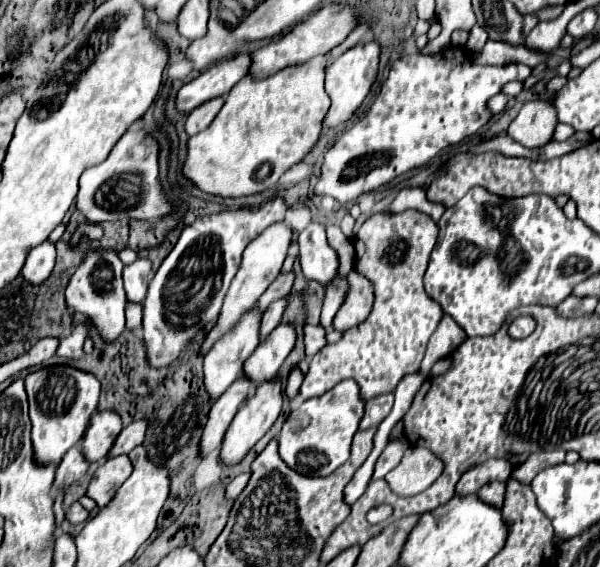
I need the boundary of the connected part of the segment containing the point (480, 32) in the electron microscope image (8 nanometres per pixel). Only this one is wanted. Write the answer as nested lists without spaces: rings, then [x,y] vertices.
[[[473,26],[471,28],[471,32],[469,32],[469,40],[467,40],[467,48],[471,50],[471,52],[479,52],[483,46],[485,46],[485,42],[487,42],[487,34],[485,34],[485,30],[481,28],[481,26]]]

